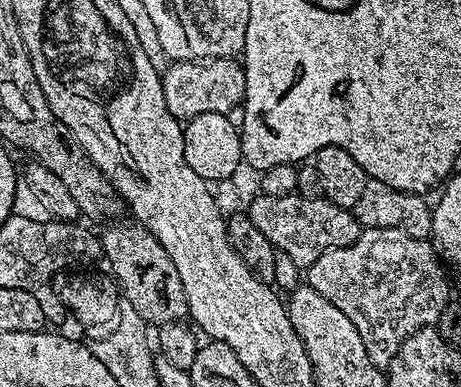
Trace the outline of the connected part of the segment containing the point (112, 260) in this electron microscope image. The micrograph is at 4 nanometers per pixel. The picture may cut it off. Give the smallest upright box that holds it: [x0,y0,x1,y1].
[99,223,188,327]

